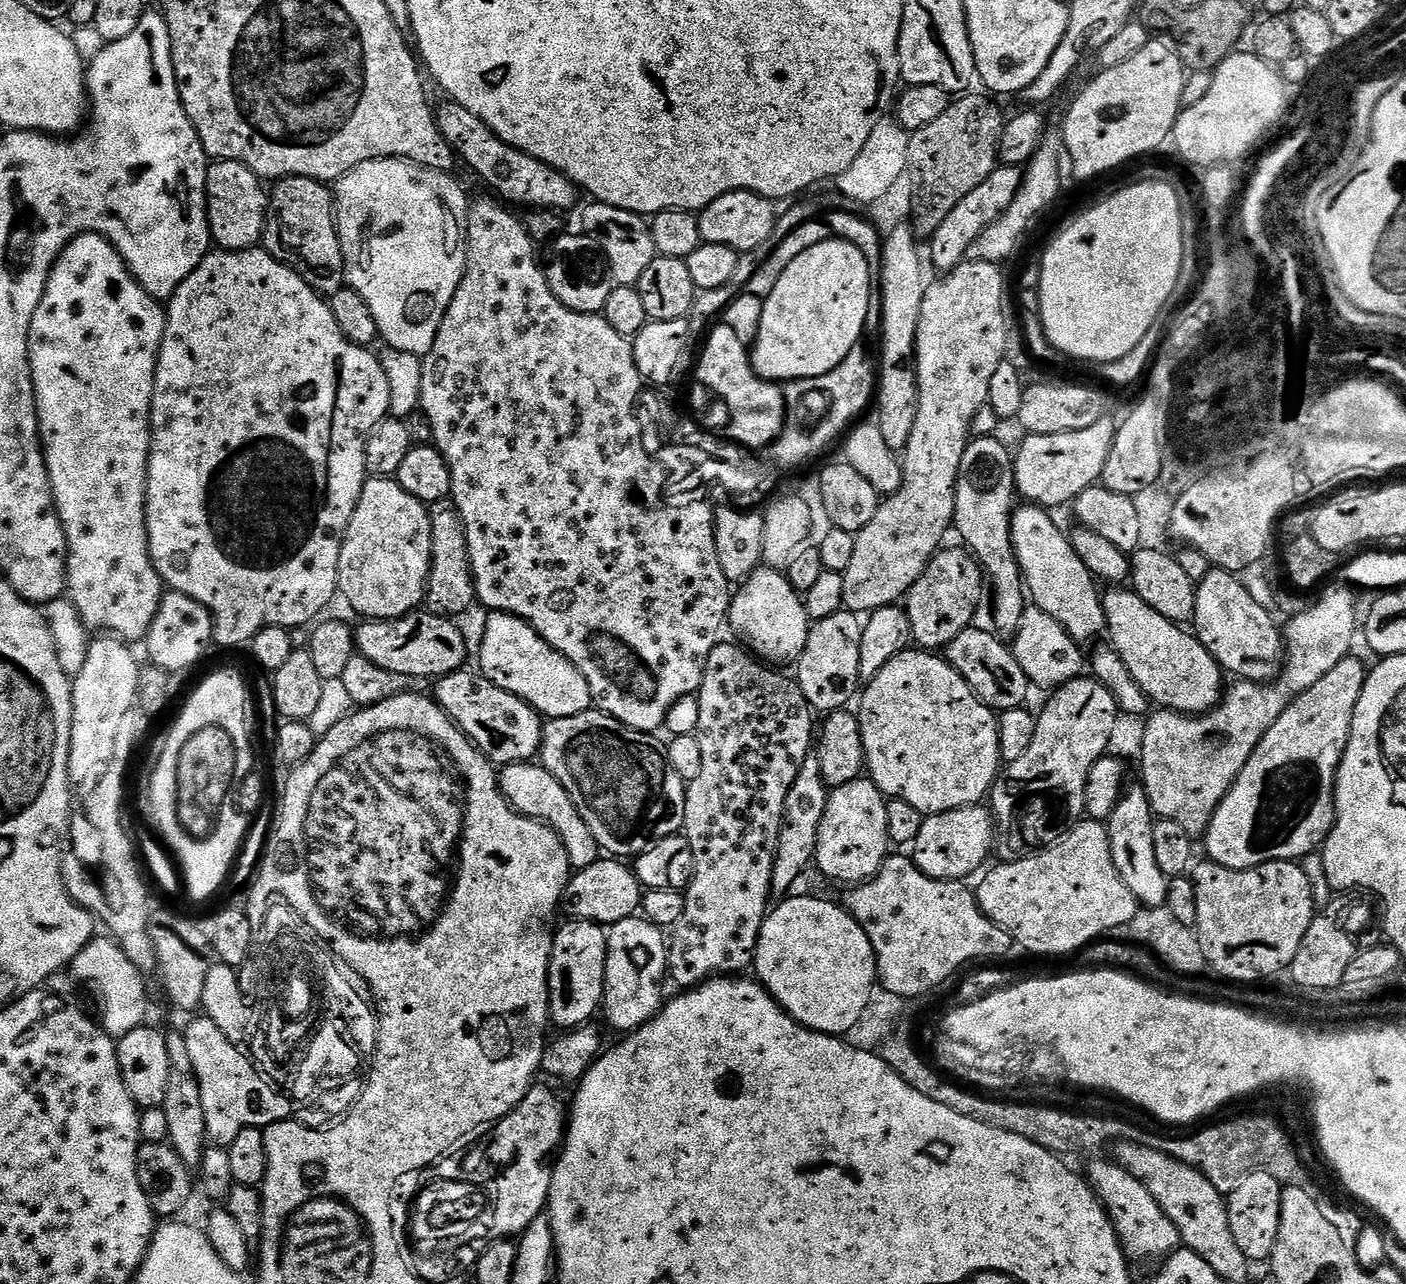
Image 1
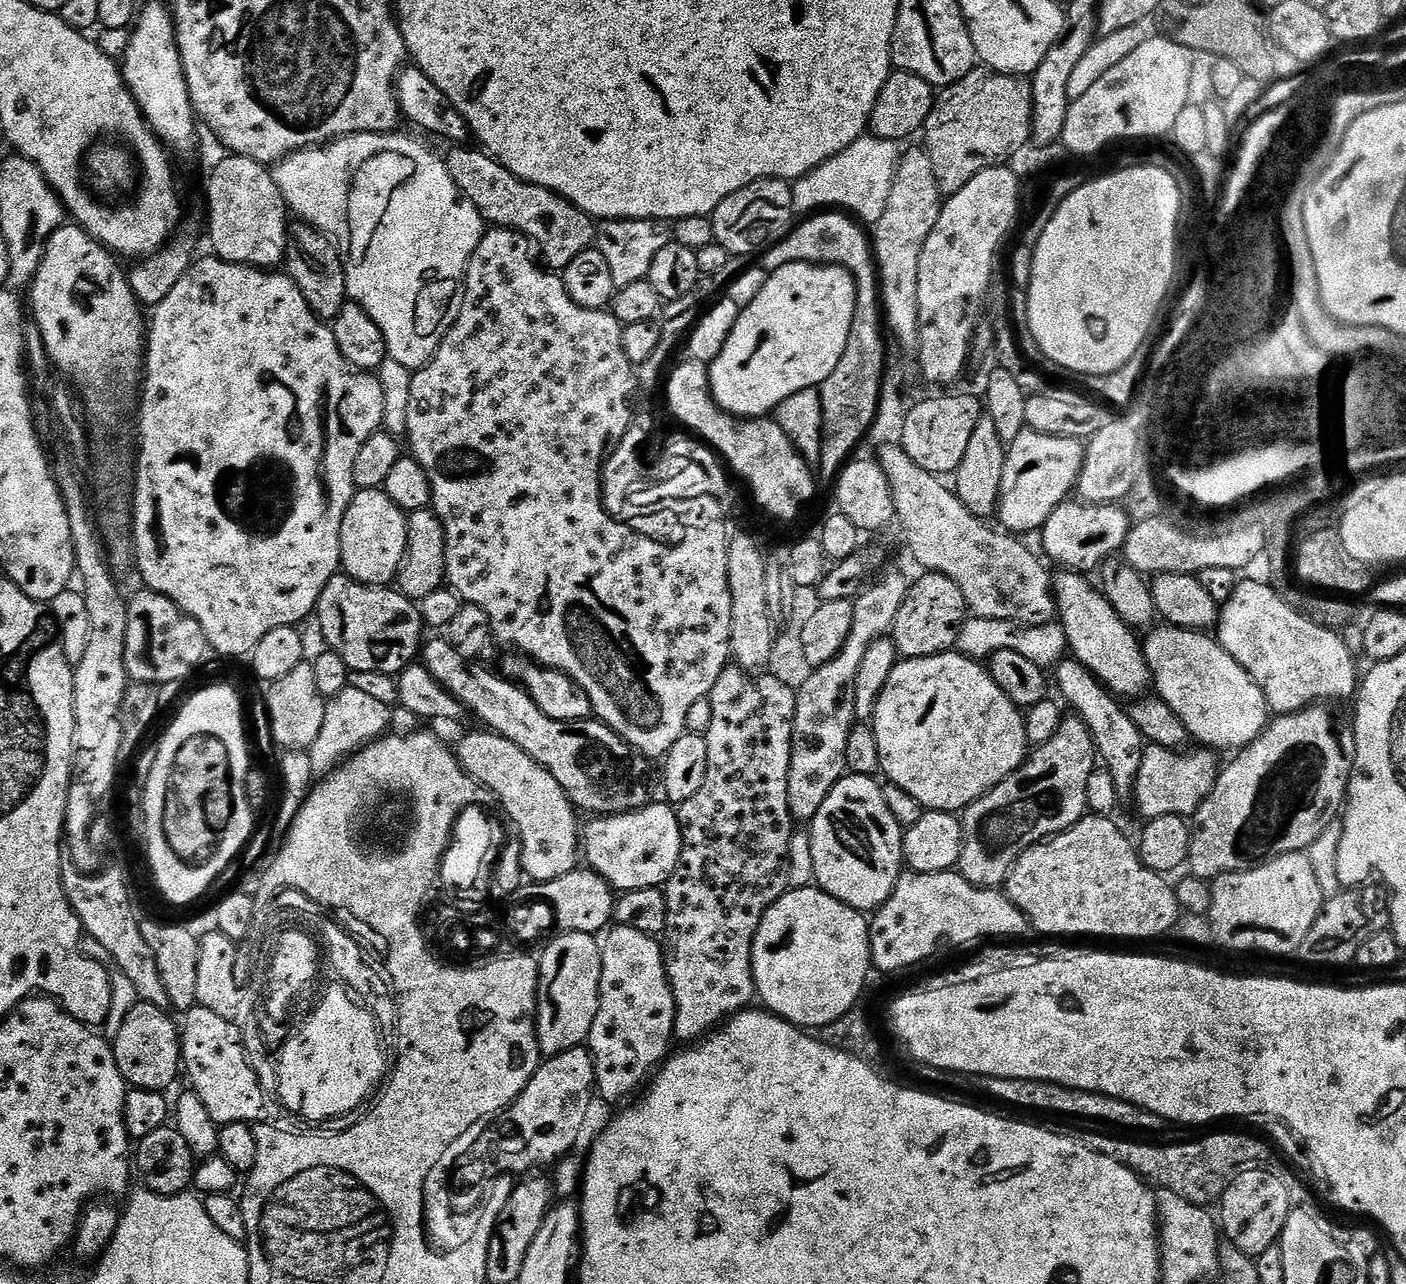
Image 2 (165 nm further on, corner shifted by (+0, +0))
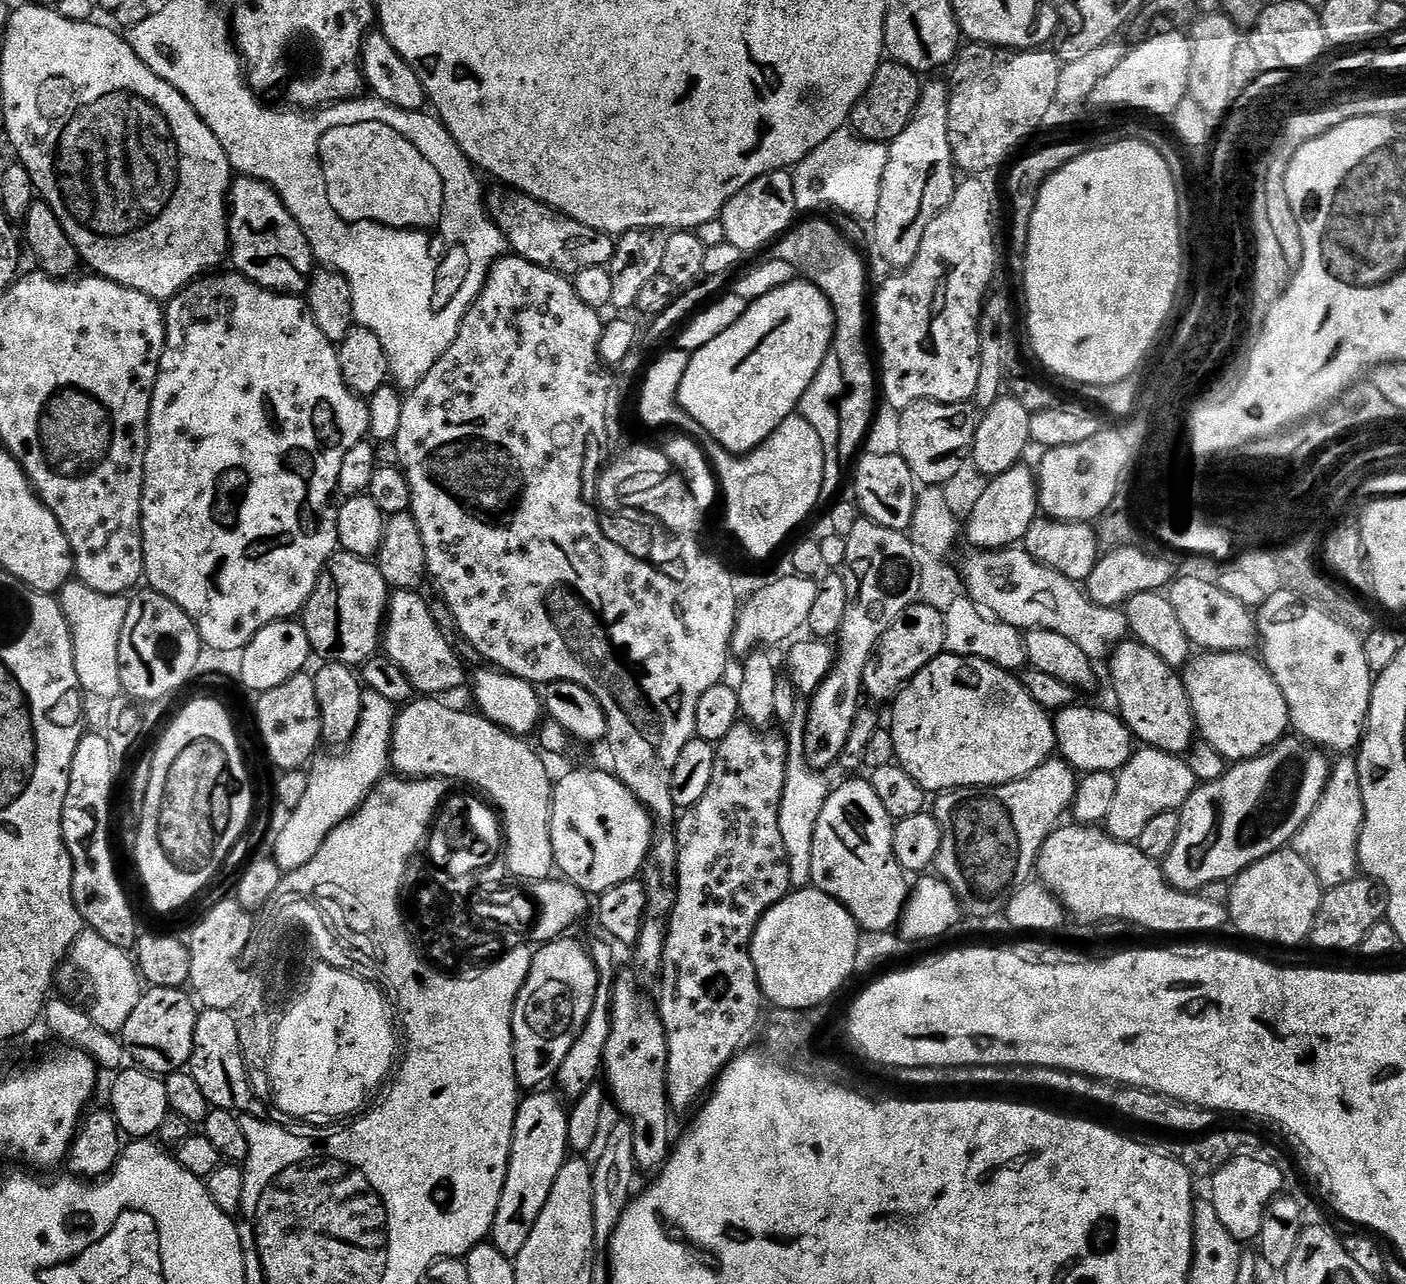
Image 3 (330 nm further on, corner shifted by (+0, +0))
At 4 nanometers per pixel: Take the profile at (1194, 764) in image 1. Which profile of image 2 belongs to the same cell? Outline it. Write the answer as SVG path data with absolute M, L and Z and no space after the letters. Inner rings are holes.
M1157 744L1145 747L1142 770L1136 775L1134 801L1136 808L1144 815L1145 821L1162 814L1191 817L1200 809L1201 802L1212 793L1216 778L1221 771L1221 761L1216 761L1217 753L1212 750L1173 750Z

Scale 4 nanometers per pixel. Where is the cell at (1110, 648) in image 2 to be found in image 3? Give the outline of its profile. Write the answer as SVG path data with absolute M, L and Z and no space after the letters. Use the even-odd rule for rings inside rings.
M1131 638L1124 639L1112 649L1110 663L1112 692L1116 695L1115 707L1133 737L1141 745L1163 752L1187 753L1197 739L1198 729L1181 673L1162 662L1154 650Z

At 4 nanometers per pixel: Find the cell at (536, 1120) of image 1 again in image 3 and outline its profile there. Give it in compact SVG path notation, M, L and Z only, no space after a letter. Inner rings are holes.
M591 945L590 951L596 969L600 972L600 985L596 991L594 1006L590 1010L590 1018L584 1023L584 1028L578 1034L574 1046L570 1046L570 1054L566 1054L566 1062L562 1062L554 1077L555 1083L560 1083L559 1091L572 1102L586 1094L588 1089L597 1083L604 1067L604 1051L612 1025L612 982L618 975L618 968L612 965L612 952L606 945Z

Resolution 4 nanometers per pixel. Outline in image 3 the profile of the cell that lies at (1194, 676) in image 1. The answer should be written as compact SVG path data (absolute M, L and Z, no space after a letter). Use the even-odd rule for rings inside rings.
M1204 652L1198 656L1189 659L1182 679L1203 743L1214 746L1225 761L1239 762L1251 760L1285 739L1290 728L1286 698L1282 698L1278 682L1274 682L1268 669L1255 655L1252 657L1248 652Z

